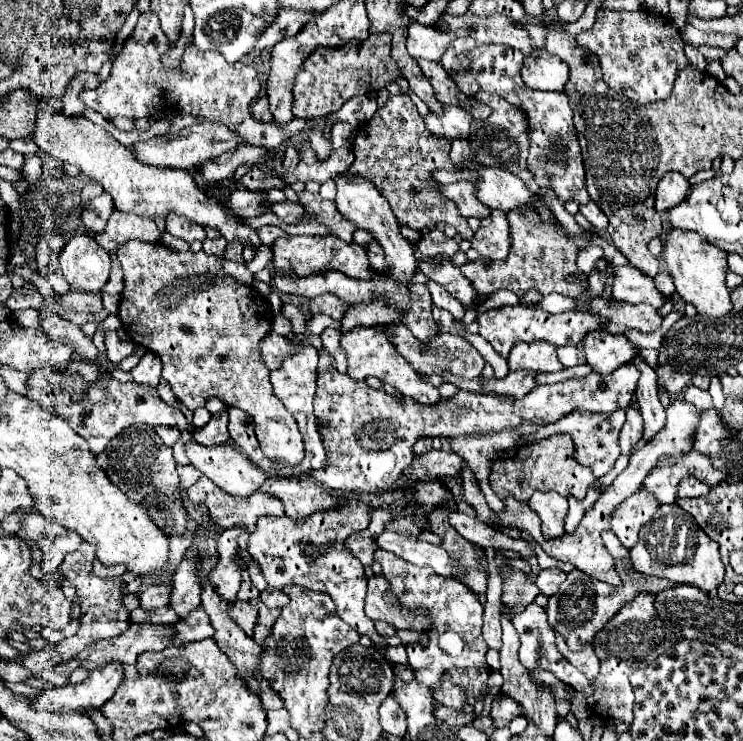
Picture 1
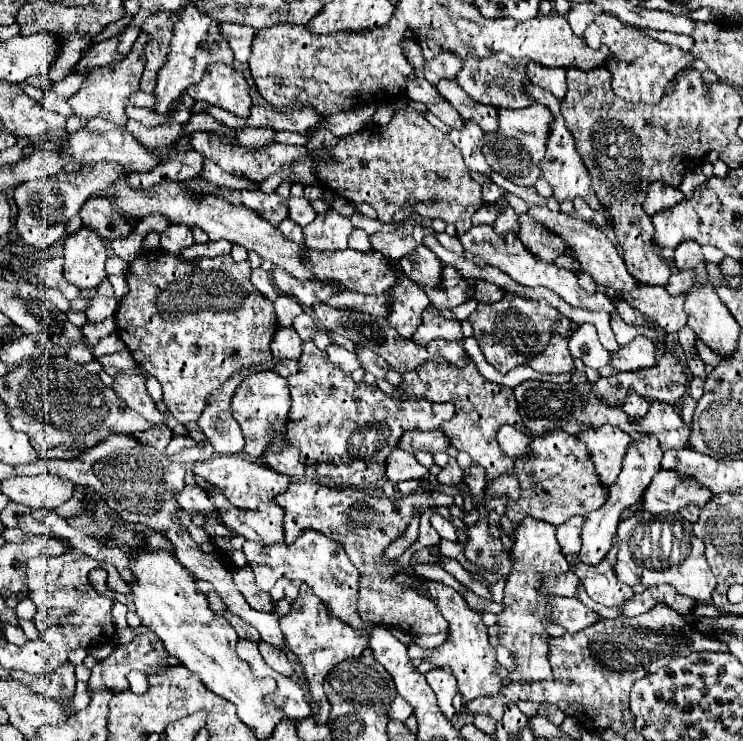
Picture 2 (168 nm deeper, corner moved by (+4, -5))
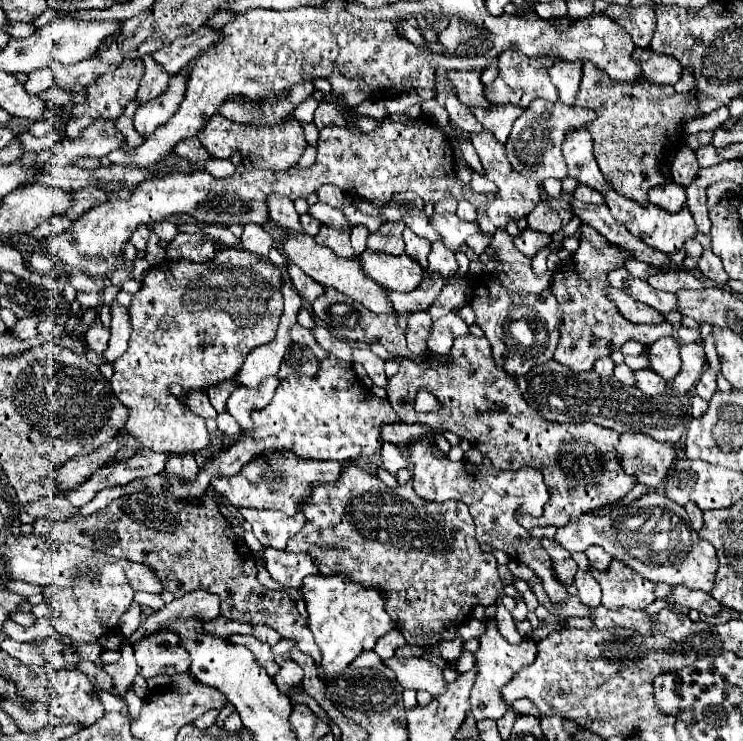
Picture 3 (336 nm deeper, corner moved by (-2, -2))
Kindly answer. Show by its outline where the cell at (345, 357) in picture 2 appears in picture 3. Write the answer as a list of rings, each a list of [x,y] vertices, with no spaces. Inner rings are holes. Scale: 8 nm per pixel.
[[[355,348],[353,350],[353,362],[361,362],[363,368],[367,370],[369,378],[373,380],[375,386],[381,386],[381,388],[387,388],[387,382],[389,378],[385,376],[385,370],[383,370],[383,360],[379,356],[375,356],[371,350],[367,348]]]

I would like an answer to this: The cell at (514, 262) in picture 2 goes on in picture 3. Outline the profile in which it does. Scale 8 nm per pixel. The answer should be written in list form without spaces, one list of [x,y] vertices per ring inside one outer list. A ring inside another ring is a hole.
[[[433,212],[433,216],[429,218],[429,224],[431,224],[433,230],[441,236],[441,242],[443,242],[451,252],[455,252],[455,254],[461,250],[461,246],[465,244],[467,236],[479,232],[479,226],[477,226],[477,224],[459,220],[455,212],[445,212],[445,214]]]

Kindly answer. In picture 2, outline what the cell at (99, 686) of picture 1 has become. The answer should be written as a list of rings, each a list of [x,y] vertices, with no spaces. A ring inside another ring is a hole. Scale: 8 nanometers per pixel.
[[[147,631],[143,635],[137,635],[131,643],[119,645],[107,659],[99,661],[91,669],[91,677],[87,681],[87,689],[89,689],[89,693],[95,693],[95,691],[111,691],[111,693],[115,691],[115,693],[121,693],[125,689],[129,689],[126,676],[131,669],[139,669],[139,671],[149,675],[151,673],[157,673],[163,667],[178,665],[179,663],[178,659],[167,654],[163,643],[161,643],[161,639],[157,639],[157,635],[153,635],[153,631]]]

